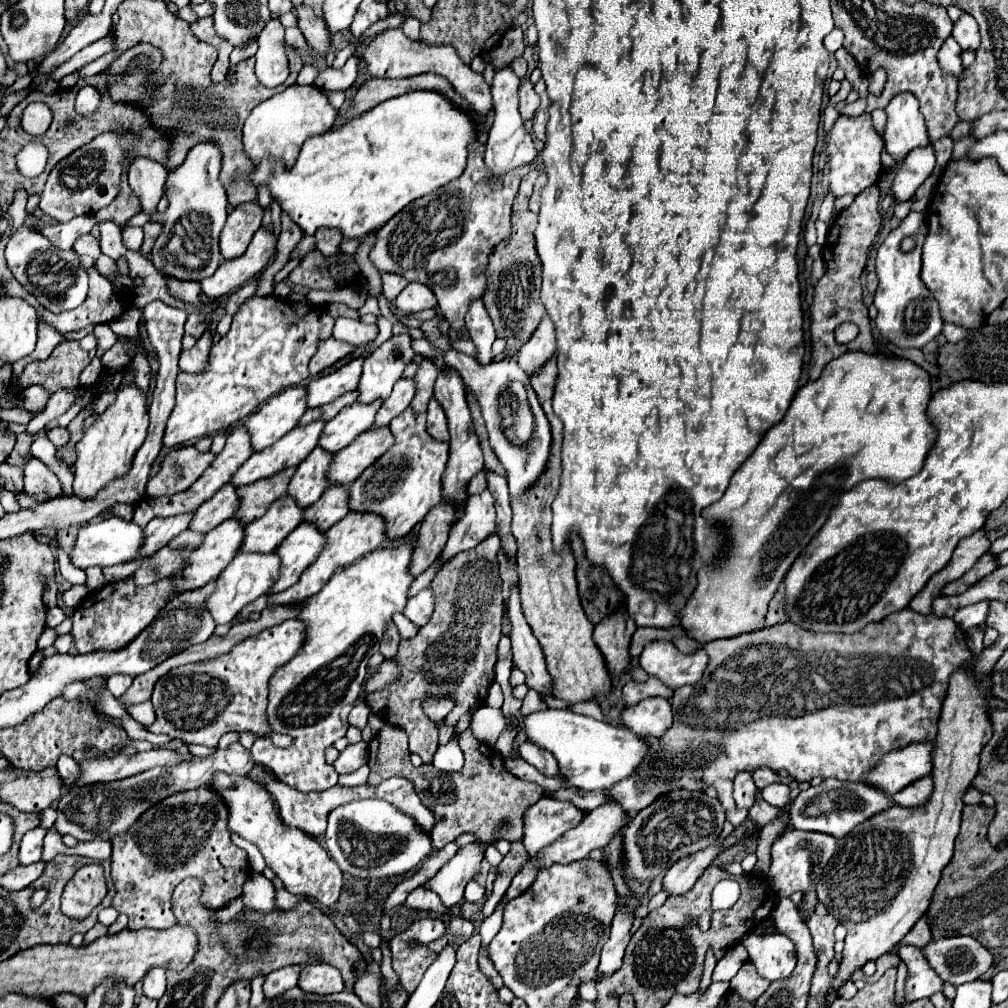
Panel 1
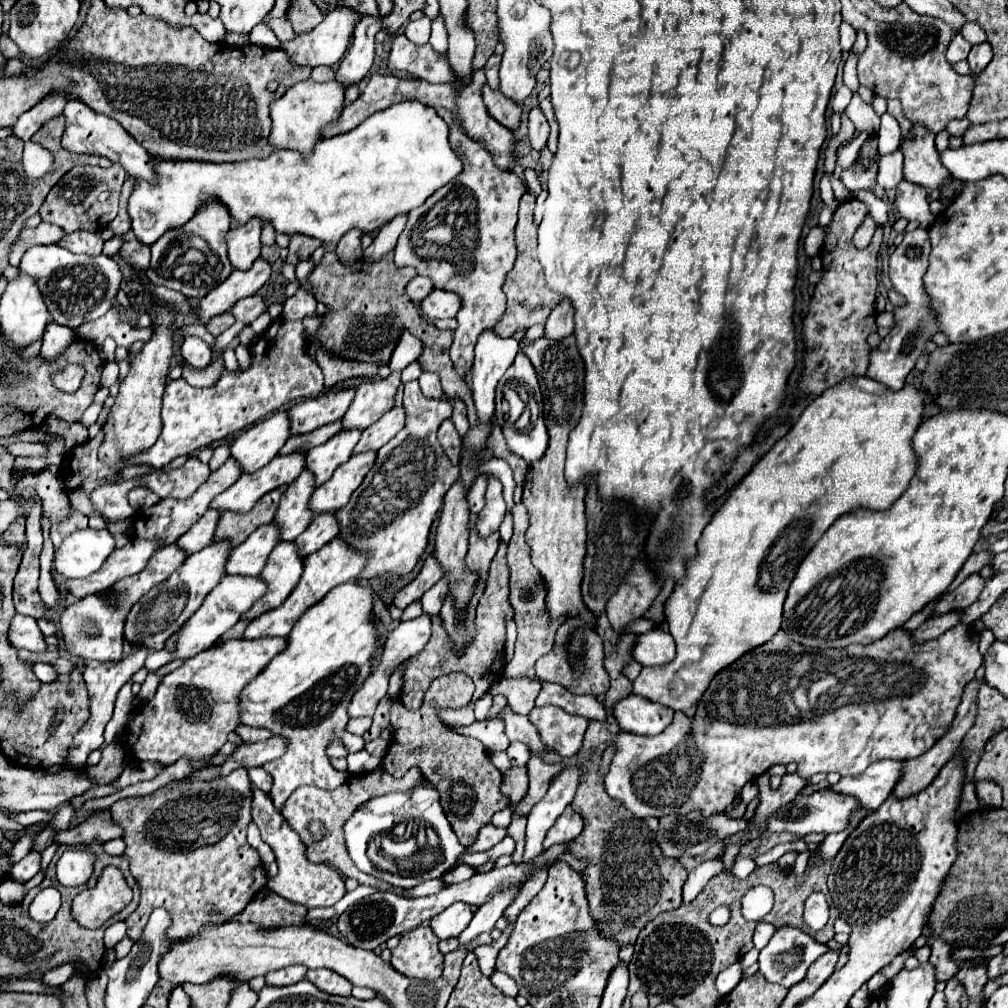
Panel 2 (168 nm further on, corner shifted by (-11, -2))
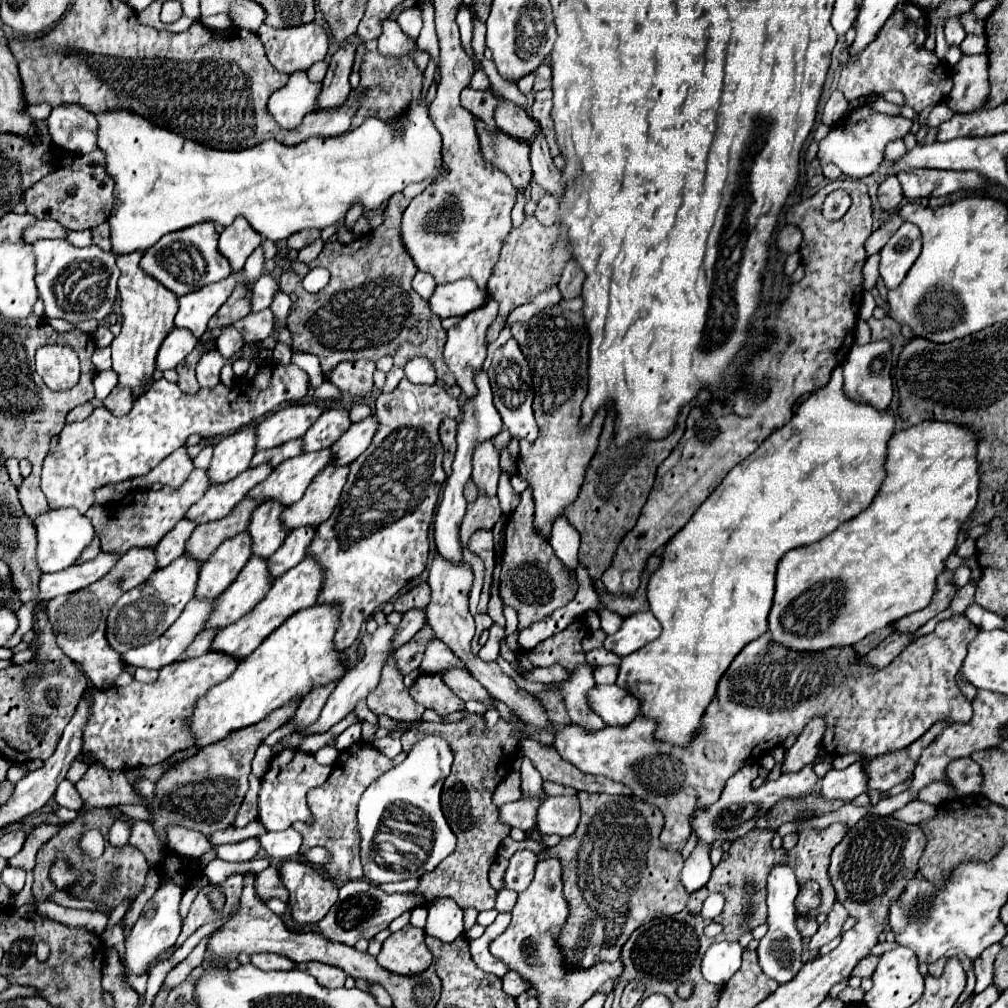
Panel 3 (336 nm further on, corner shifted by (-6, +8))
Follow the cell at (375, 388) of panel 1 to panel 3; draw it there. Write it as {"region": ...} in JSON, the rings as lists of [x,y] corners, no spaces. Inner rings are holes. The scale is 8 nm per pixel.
{"region":[[[336,405],[334,409],[322,413],[322,417],[318,417],[318,421],[304,433],[302,453],[328,449],[332,443],[336,443],[340,439],[340,435],[348,427],[350,427],[348,411],[344,411],[340,405]]]}

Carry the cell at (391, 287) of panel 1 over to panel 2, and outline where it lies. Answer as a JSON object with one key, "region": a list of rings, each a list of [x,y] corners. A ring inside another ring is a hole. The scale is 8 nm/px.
{"region":[[[421,275],[413,277],[411,283],[407,283],[407,295],[415,303],[419,303],[421,299],[425,299],[431,291],[433,291],[433,281],[427,279],[427,277],[421,277]]]}

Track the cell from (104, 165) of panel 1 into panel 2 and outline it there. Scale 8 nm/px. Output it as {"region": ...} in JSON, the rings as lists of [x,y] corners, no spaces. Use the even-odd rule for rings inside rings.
{"region":[[[119,163],[109,169],[97,165],[77,165],[67,175],[63,175],[63,179],[59,179],[59,183],[51,189],[51,193],[39,209],[39,215],[47,223],[63,227],[67,233],[79,229],[103,231],[105,225],[117,215],[117,203],[125,177],[127,173]]]}

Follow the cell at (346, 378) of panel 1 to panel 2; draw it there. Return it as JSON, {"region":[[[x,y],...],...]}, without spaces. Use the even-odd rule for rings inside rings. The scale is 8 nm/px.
{"region":[[[355,387],[339,389],[339,391],[327,391],[319,397],[301,399],[295,405],[289,407],[289,419],[291,419],[291,433],[309,433],[321,425],[333,423],[341,419],[351,405],[351,399],[355,397]]]}

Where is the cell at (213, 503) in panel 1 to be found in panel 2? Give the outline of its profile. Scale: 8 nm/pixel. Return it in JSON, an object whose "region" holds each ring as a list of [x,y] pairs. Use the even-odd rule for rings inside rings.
{"region":[[[209,509],[185,535],[181,535],[177,539],[177,545],[183,547],[187,551],[187,555],[211,545],[215,539],[215,527],[219,523],[219,515],[221,515],[219,511]]]}

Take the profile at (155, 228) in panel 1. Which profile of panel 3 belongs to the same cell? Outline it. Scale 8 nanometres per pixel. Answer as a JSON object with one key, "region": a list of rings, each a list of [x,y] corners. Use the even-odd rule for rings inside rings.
{"region":[[[102,223],[92,231],[92,243],[98,245],[100,249],[110,251],[110,227],[108,227],[108,223]]]}

